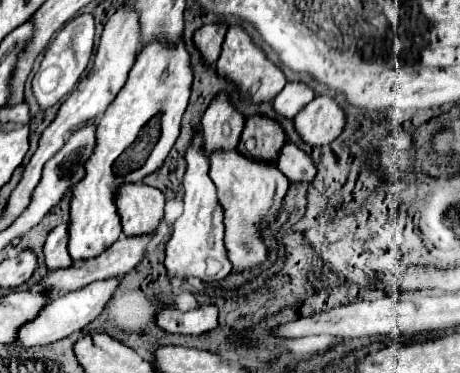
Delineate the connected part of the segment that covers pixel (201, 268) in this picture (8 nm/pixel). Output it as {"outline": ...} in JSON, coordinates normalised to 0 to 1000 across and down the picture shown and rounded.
{"outline":[[[424,346],[420,378],[402,410],[407,426],[407,458],[398,469],[398,501],[402,501],[402,566],[380,592],[376,630],[363,651],[363,694],[359,716],[367,743],[380,748],[407,748],[415,737],[441,748],[441,753],[476,753],[502,732],[502,700],[493,694],[493,668],[485,651],[489,609],[485,609],[485,550],[472,534],[467,491],[459,491],[454,475],[454,421],[441,405],[437,357]]]}

